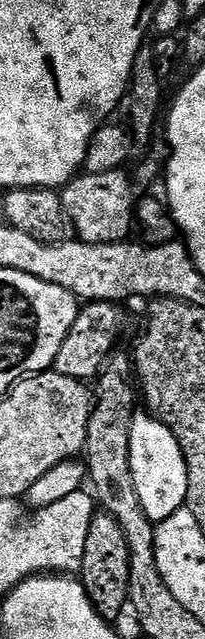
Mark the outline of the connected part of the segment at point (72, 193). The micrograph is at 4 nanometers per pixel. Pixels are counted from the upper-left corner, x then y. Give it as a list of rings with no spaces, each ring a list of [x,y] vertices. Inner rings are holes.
[[[125,170],[78,175],[60,193],[64,219],[73,223],[76,239],[85,244],[120,244],[134,227],[133,209],[139,196],[133,193],[133,180]]]

